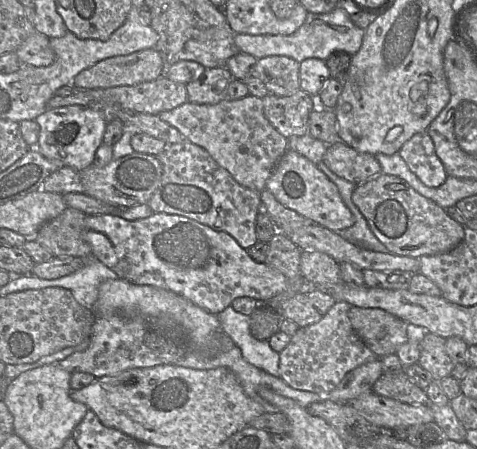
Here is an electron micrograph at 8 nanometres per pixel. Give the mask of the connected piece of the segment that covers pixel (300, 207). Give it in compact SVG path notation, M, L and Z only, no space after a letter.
M288 149L285 152L268 179L266 189L285 207L334 232L354 224L354 216L343 202L337 186L316 164L295 151Z

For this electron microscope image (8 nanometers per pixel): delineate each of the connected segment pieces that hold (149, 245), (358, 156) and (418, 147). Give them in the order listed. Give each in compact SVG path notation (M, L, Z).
M154 213L135 221L114 214L88 215L84 221L84 238L92 247L92 256L113 270L118 278L172 291L214 315L230 306L236 298L267 301L287 286L287 279L279 270L266 262L255 261L230 234L181 215Z
M344 142L328 145L323 162L337 176L356 186L382 173L375 156L359 152Z
M427 131L410 138L398 153L426 186L437 188L446 181L448 174L436 154L434 142Z

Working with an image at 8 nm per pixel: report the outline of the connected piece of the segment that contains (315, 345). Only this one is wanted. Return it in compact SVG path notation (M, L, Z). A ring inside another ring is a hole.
M336 301L319 322L298 328L289 344L279 352L279 377L286 384L294 389L327 395L347 373L378 358L353 330L348 317L351 306Z

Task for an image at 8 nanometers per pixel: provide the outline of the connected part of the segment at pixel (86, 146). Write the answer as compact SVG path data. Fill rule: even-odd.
M70 105L48 109L35 121L40 126L40 133L35 149L49 159L59 160L64 166L82 171L91 166L95 153L103 143L107 126L106 113L99 107Z

